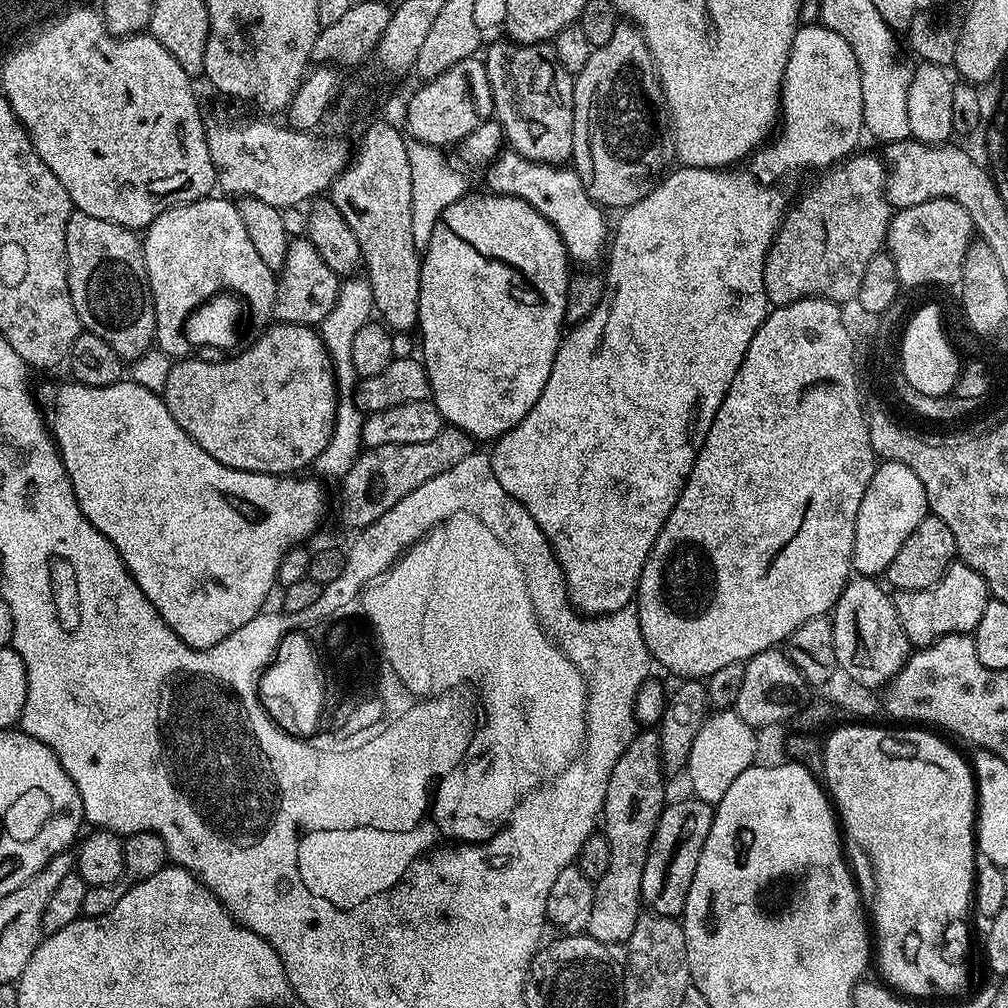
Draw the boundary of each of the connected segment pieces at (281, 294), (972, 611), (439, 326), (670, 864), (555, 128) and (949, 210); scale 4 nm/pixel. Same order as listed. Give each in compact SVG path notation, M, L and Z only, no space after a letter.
M293 239L286 250L285 264L278 271L275 319L282 324L320 325L334 310L341 283L341 277L322 262L322 254L309 240Z
M954 562L934 586L917 592L897 591L894 603L902 622L902 630L906 630L909 645L923 646L933 644L935 640L950 634L975 632L989 599L990 593L982 574L970 570L970 566Z
M465 194L456 200L440 216L440 223L434 226L434 234L430 234L430 242L422 249L420 261L420 297L418 298L418 333L424 339L424 356L422 363L430 378L432 387L431 401L442 414L445 425L457 428L477 441L495 441L505 436L526 414L530 414L530 406L538 402L538 394L542 394L542 386L546 386L546 378L550 378L550 366L554 366L556 352L560 348L562 333L565 331L564 311L568 297L568 281L570 279L570 261L568 251L554 226L534 206L530 206L522 198L483 194L472 196Z
M697 798L676 800L667 805L654 830L645 870L642 871L640 899L658 916L683 917L686 894L690 894L690 882L694 882L694 870L698 870L698 854L710 834L713 805Z
M501 38L497 44L488 48L488 56L483 57L486 74L490 78L492 91L492 111L494 119L504 129L507 147L522 158L533 160L536 164L555 164L564 166L572 159L574 142L574 83L573 73L562 66L551 43L518 44Z
M944 196L918 206L899 209L888 223L886 251L898 270L901 285L916 288L919 284L955 285L962 274L962 262L974 239L970 214L962 205Z

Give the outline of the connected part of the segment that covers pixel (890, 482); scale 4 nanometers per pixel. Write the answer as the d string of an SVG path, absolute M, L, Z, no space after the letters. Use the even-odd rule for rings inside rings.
M893 460L877 463L874 478L870 478L866 494L862 494L862 506L858 506L852 551L853 569L864 578L879 577L879 572L880 575L887 573L890 562L894 562L894 554L902 550L902 542L914 534L918 522L922 522L929 512L926 490L922 490L922 482L918 474L910 470L910 466L902 466L902 462Z

